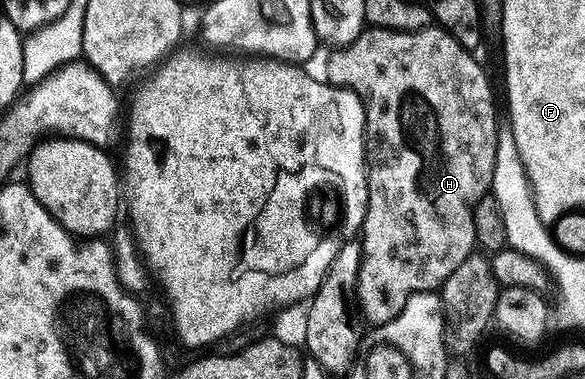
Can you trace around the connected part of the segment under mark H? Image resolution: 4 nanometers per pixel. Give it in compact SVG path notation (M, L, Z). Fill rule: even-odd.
M365 27L353 42L349 45L343 45L332 50L333 54L325 61L325 73L323 73L324 80L328 81L330 85L335 85L339 89L351 89L357 94L360 99L362 107L365 109L365 160L367 162L367 176L369 179L369 202L367 203L367 211L365 212L365 221L361 224L361 232L359 240L361 243L361 266L359 267L359 275L357 276L357 300L356 304L361 305L360 316L366 317L369 320L370 326L382 325L391 319L395 319L395 315L399 315L399 311L403 311L403 307L407 303L407 299L416 293L432 293L440 290L441 284L447 279L447 275L451 275L451 271L455 271L455 267L459 267L459 263L463 263L463 259L467 259L475 251L475 246L478 244L475 233L475 211L476 204L490 192L492 187L492 171L495 168L496 155L496 141L499 124L497 124L497 105L493 102L493 89L489 86L489 77L485 74L485 69L476 61L474 54L468 49L464 49L458 41L449 34L446 29L440 27L430 27L427 29L420 29L419 31L411 31L404 33L403 31L395 31L394 29L378 29L376 27Z

